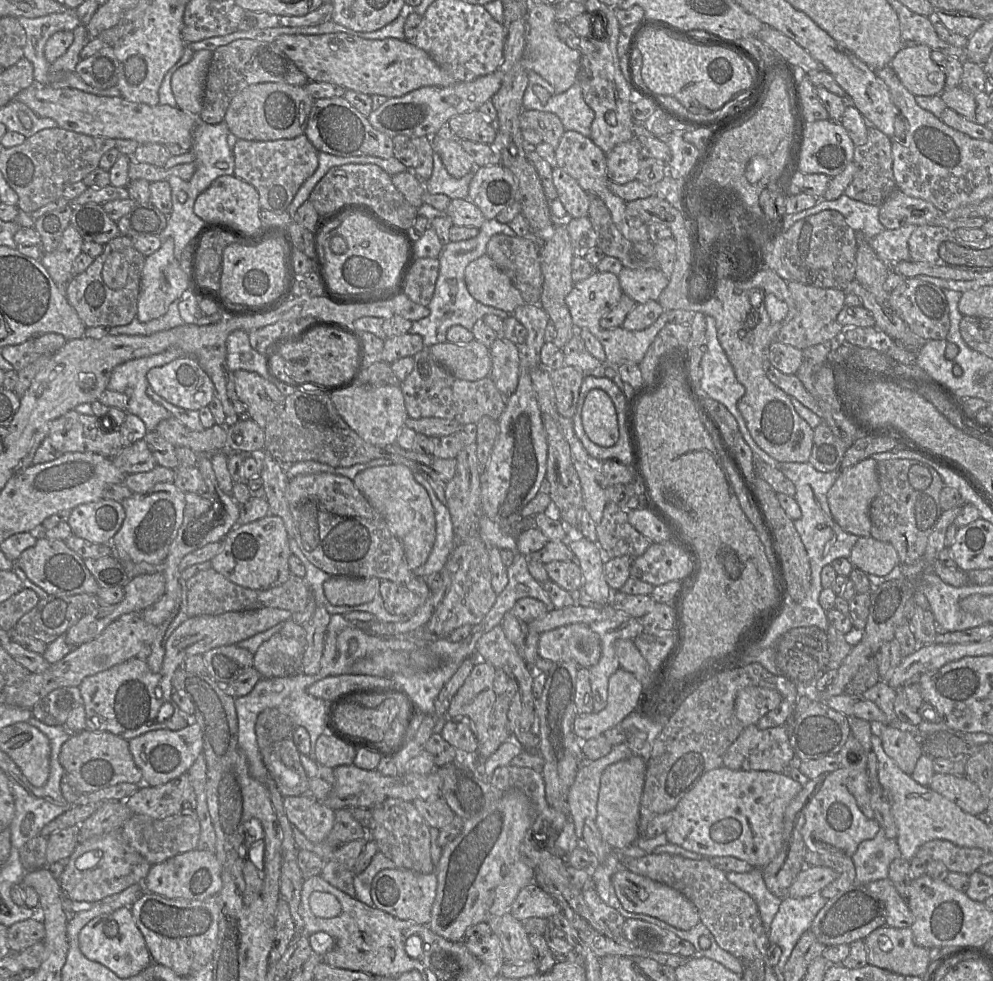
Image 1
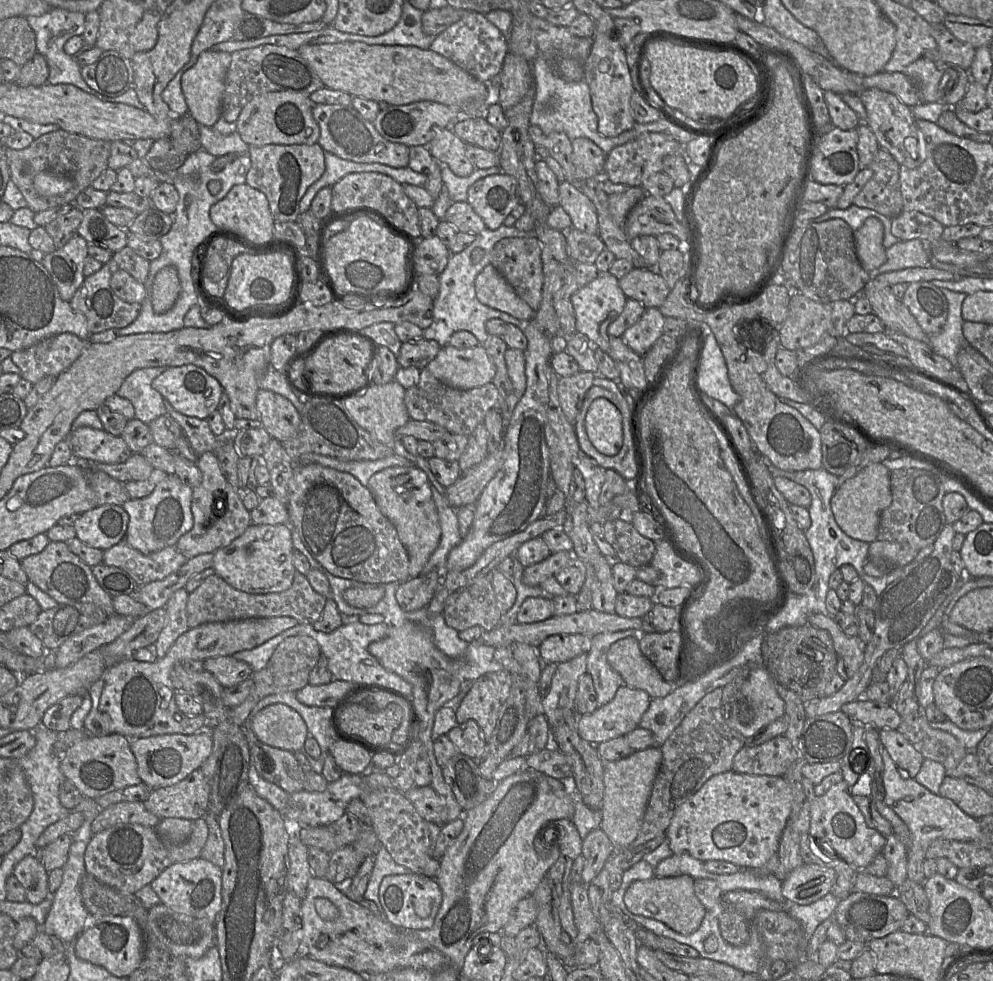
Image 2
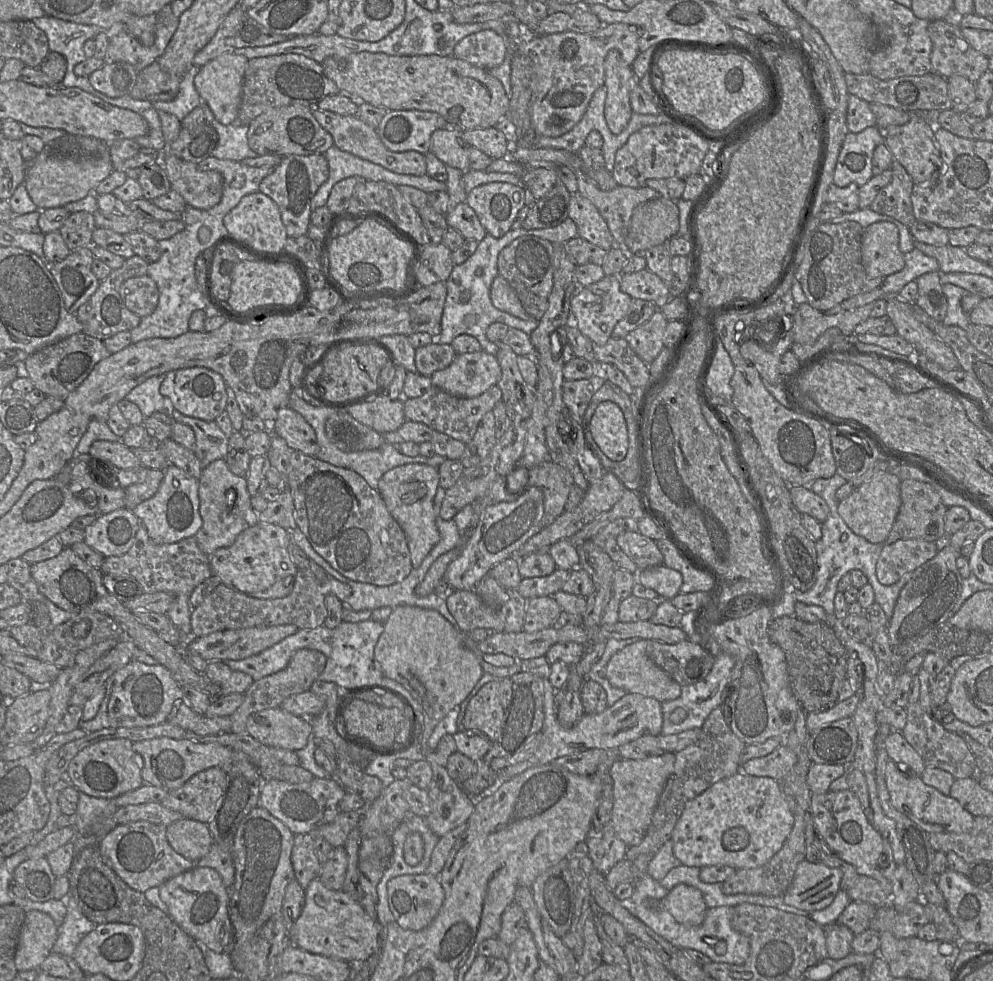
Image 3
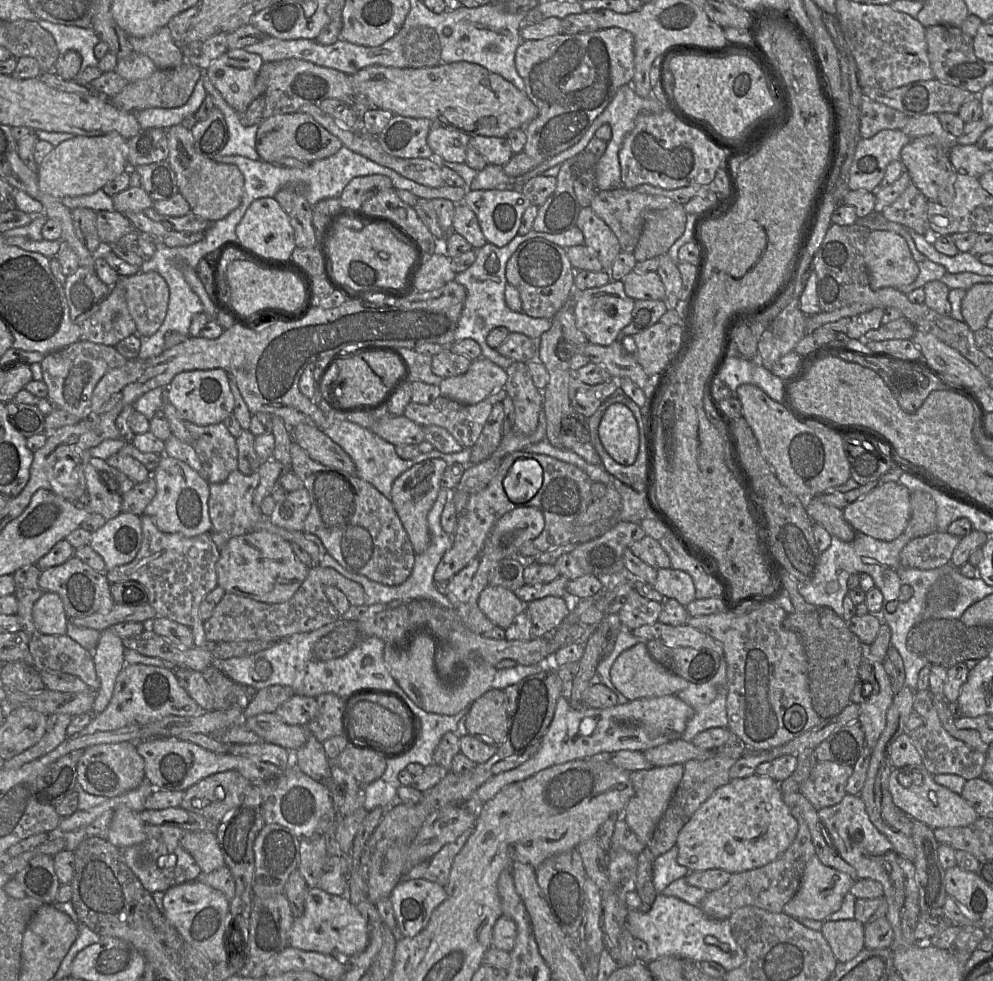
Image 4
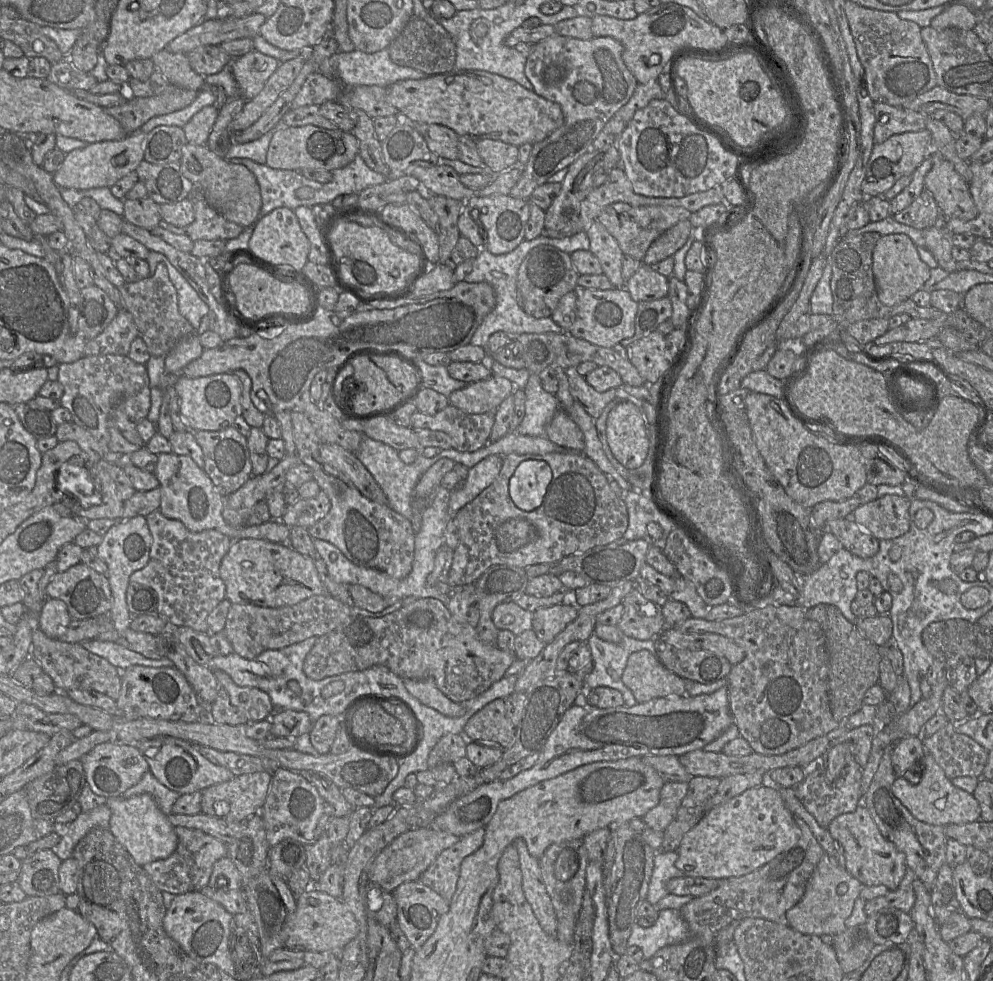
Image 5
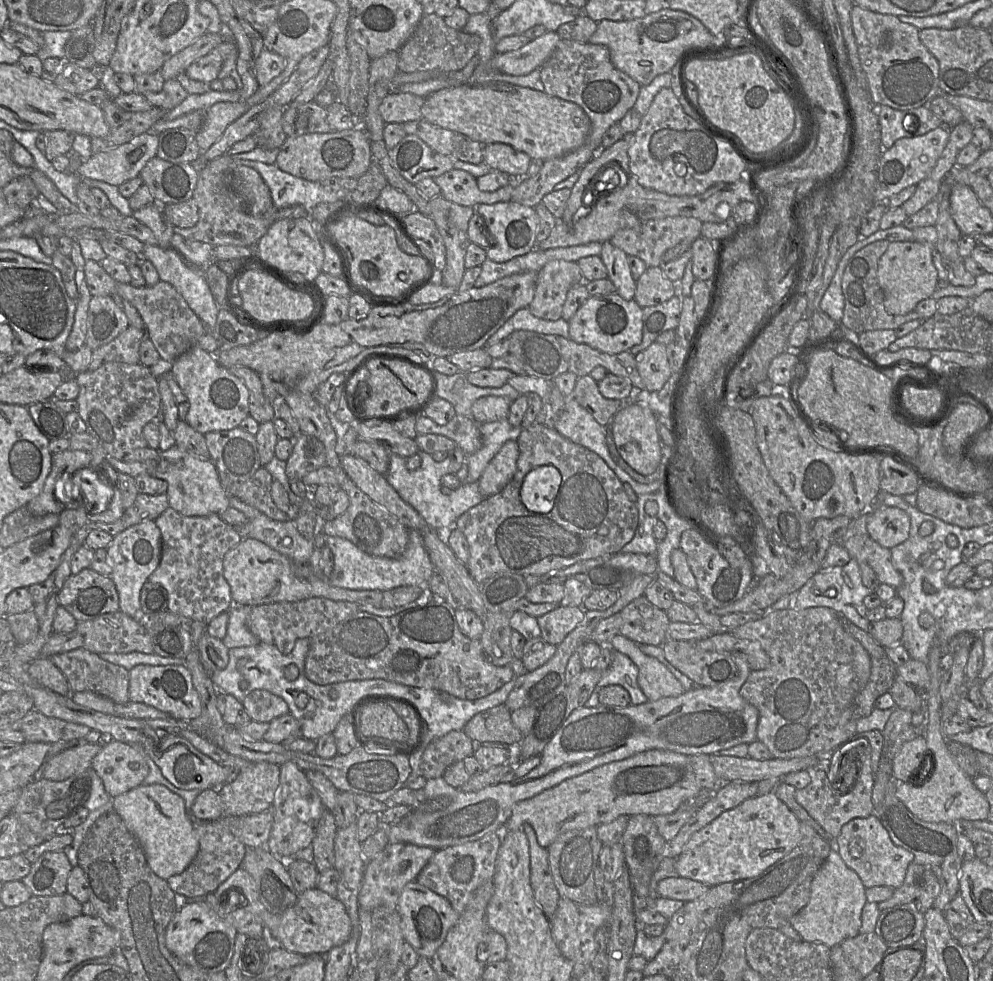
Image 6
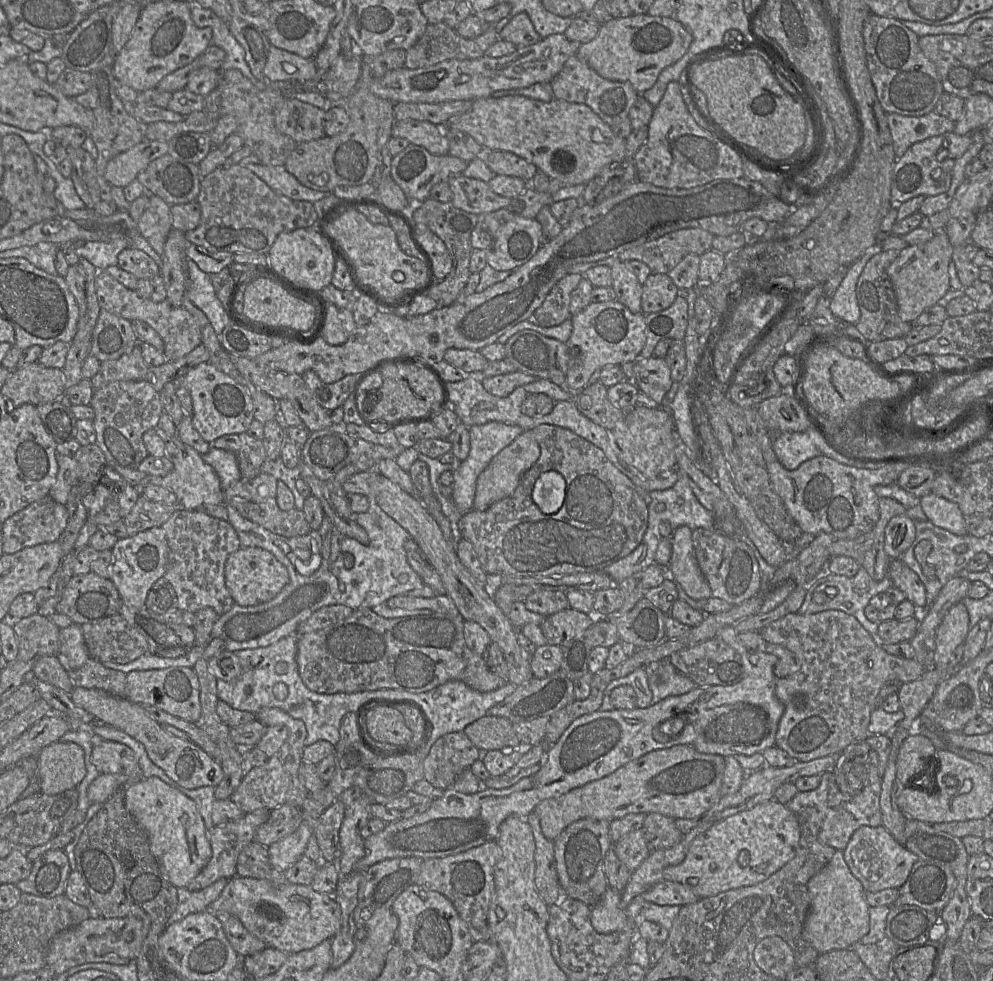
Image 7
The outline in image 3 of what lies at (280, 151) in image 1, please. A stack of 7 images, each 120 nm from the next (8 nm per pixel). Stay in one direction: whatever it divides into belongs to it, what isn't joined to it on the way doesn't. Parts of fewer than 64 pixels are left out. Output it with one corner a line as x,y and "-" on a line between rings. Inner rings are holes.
323,154
287,155
274,171
259,184
259,192
270,197
278,206
288,237
306,235
312,213
310,202
329,176
328,162

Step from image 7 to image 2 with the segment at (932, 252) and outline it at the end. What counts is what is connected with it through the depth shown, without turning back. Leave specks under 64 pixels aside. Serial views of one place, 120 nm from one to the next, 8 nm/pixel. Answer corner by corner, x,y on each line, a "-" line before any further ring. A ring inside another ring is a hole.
874,217
867,218
862,226
854,231
857,257
864,270
871,275
878,275
877,269
886,261
883,237
884,226

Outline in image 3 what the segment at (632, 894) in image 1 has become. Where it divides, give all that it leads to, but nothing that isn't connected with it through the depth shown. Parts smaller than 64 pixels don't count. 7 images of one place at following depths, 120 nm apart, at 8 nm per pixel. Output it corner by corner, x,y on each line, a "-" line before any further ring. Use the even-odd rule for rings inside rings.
686,884
673,887
661,901
648,899
648,907
667,910
678,923
685,926
700,925
708,909
701,891

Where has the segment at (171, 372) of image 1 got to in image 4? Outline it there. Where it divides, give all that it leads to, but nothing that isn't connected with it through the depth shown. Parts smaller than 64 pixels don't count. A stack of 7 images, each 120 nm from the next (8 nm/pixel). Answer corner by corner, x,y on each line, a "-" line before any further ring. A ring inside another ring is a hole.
221,368
178,373
166,387
166,391
168,401
175,407
179,416
199,426
222,423
234,409
229,374

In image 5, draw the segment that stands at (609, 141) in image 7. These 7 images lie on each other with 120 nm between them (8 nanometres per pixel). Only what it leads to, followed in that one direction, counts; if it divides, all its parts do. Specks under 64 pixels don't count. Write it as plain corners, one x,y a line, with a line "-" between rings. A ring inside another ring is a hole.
455,70
444,74
429,75
418,80
403,80
386,87
388,102
398,110
398,115
411,123
440,124
457,135
475,142
482,139
499,140
514,146
535,144
563,124
561,106
534,91
527,90
516,81
483,70

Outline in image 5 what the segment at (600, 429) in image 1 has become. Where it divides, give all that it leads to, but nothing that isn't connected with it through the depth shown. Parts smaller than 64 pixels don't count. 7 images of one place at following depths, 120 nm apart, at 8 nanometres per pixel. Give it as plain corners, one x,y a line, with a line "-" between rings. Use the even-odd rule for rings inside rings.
631,402
617,404
608,415
606,437
613,455
624,467
639,468
650,445
643,409

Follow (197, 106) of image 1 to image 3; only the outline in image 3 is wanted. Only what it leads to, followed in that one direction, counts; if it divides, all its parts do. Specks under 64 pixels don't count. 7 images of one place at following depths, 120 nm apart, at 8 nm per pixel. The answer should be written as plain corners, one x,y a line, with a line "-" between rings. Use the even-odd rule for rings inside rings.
223,53
201,66
194,78
201,100
224,125
238,117
247,63
243,55

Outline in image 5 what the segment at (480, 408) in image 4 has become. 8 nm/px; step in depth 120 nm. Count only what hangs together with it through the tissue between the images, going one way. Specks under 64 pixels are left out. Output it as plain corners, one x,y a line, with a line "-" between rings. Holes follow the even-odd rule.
449,404
434,415
416,411
410,418
413,429
430,429
448,434
460,452
474,452
489,442
497,410
470,414

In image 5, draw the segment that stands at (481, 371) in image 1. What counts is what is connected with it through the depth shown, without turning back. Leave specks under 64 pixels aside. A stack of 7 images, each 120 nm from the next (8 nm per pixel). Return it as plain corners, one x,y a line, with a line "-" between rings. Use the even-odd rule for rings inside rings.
494,374
485,380
467,384
464,388
453,391
448,400
451,405
470,414
497,410
514,392
514,385
510,380

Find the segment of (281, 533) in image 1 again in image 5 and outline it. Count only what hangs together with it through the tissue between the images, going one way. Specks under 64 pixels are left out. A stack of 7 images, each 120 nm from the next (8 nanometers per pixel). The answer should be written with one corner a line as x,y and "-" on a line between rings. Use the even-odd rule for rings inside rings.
264,539
234,540
221,561
219,572
226,587
226,598
232,604
277,608
297,604
314,595
330,595
310,557

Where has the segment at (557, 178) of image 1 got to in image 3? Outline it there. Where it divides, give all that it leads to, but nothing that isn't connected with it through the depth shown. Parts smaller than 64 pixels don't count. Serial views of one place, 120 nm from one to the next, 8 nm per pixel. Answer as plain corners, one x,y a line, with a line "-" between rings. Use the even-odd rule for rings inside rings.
579,192
571,195
569,217
576,224
580,237
606,251
616,246
608,225
597,207

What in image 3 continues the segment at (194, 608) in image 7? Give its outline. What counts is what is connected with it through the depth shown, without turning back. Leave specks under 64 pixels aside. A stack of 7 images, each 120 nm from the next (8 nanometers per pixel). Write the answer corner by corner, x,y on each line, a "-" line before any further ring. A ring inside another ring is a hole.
140,523
131,548
122,556
105,557
100,571
103,575
130,575
139,582
145,593
166,592
173,595
175,599
166,616
183,636
189,637
189,641
196,638
191,626
191,614
195,607
190,603
190,596
196,586
213,574
210,556
201,551
195,537
158,544
149,537
145,526

